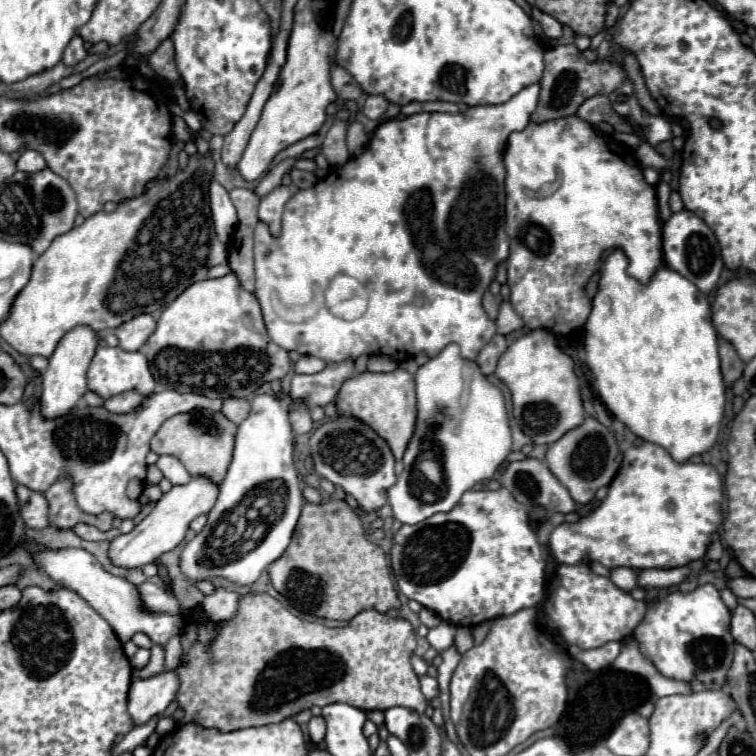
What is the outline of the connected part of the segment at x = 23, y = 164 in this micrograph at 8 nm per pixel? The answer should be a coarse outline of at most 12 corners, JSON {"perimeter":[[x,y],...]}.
{"perimeter":[[33,149],[23,151],[17,169],[37,173],[45,167],[43,155]]}

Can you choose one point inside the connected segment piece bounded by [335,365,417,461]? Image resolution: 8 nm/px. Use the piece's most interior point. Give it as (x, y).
(387, 402)

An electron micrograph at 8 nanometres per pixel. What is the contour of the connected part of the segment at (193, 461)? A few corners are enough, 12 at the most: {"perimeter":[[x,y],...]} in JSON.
{"perimeter":[[181,413],[151,439],[191,475],[221,483],[237,425],[221,413]]}

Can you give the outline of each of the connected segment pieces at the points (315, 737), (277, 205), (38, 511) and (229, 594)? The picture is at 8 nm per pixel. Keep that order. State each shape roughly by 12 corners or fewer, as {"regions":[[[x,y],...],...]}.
{"regions":[[[325,719],[309,721],[309,737],[319,743],[325,737]],[[277,187],[259,205],[259,219],[279,235],[283,207],[299,189]],[[17,485],[19,513],[27,527],[43,529],[47,501],[43,493]],[[215,587],[203,609],[211,621],[227,621],[237,611],[237,593]]]}

